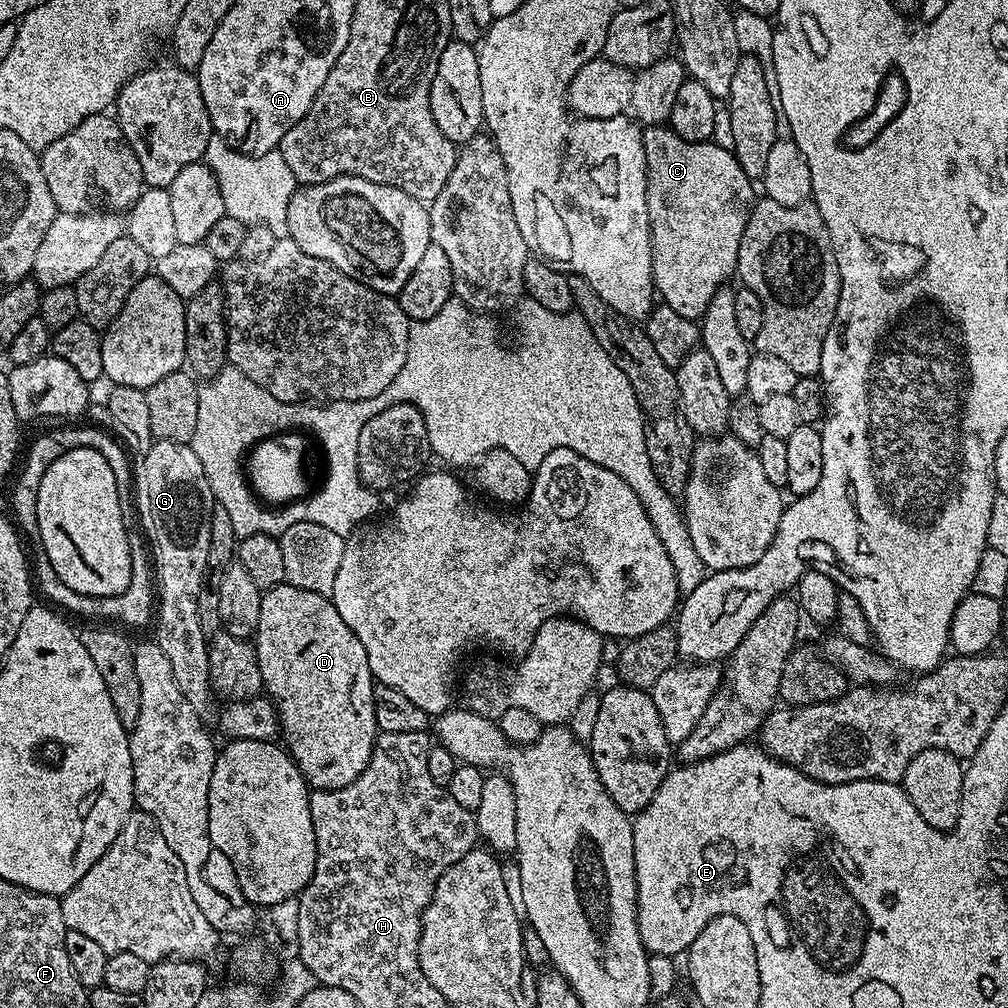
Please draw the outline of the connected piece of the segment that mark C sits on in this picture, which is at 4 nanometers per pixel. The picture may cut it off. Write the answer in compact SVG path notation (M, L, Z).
M670 126L645 127L642 137L648 167L652 280L659 299L670 310L699 321L714 294L736 276L742 230L758 192L730 148L684 140Z

